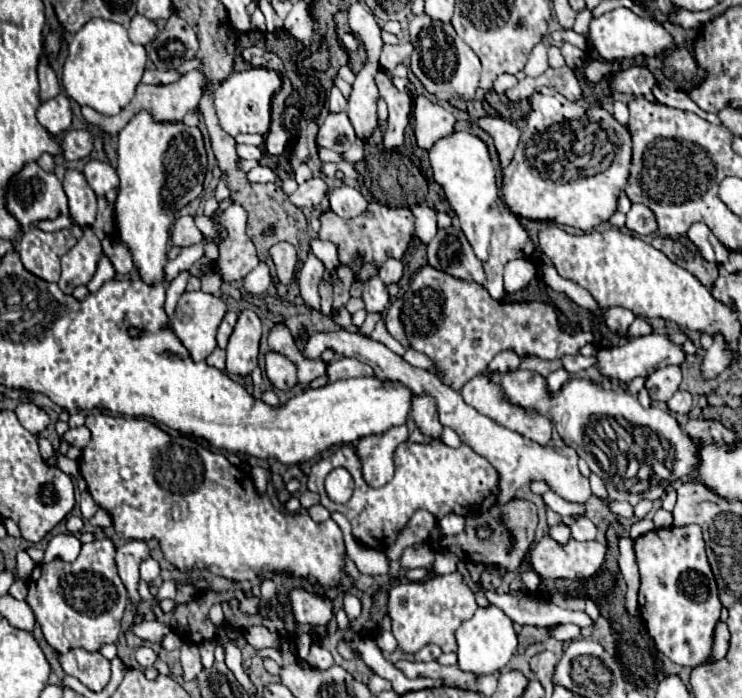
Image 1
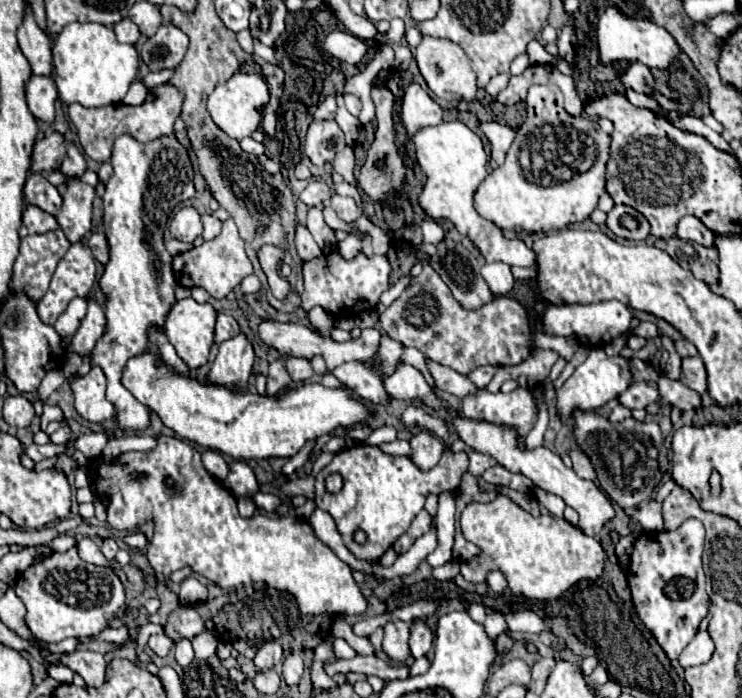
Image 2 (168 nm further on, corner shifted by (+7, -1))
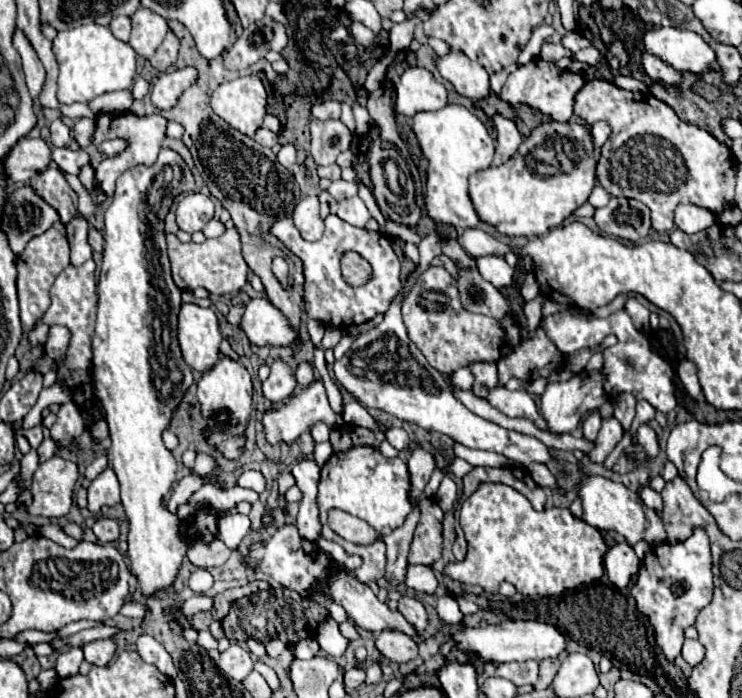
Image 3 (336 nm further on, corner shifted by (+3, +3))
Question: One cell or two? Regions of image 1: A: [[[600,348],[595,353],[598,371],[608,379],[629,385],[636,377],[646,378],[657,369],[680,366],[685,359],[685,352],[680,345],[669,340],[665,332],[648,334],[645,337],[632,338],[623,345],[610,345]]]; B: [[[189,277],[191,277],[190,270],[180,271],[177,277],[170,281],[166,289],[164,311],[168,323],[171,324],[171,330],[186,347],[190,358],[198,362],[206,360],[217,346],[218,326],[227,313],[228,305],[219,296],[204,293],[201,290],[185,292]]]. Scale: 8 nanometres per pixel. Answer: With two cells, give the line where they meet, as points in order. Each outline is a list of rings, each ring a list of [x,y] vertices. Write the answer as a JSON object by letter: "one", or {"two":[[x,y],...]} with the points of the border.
{"A":"one","B":{"two":[[185,292],[175,304],[170,319],[171,323]]}}

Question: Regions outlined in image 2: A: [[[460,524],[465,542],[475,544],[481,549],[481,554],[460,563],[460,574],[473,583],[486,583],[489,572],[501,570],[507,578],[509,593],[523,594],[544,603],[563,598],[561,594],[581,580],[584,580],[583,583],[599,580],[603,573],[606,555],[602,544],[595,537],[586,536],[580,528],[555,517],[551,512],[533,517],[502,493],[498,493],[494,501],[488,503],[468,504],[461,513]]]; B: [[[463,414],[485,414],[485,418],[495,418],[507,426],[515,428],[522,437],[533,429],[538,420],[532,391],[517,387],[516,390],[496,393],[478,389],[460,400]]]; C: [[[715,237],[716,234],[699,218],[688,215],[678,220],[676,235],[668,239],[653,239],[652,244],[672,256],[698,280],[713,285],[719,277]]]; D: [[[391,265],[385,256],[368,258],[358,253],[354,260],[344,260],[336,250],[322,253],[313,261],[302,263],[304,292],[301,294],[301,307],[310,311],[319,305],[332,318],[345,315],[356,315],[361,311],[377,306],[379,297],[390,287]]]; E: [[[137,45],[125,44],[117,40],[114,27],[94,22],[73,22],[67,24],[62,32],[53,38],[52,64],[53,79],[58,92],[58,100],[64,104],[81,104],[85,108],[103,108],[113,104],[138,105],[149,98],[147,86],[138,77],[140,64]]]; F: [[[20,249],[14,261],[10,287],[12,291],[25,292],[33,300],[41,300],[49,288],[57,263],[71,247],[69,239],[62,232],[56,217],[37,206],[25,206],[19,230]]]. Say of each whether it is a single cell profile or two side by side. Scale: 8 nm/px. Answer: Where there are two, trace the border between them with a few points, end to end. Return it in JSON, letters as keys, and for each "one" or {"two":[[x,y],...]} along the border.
{"A":"one","B":"one","C":{"two":[[676,235],[683,240],[696,244],[699,243],[706,247],[713,247]]},"D":"one","E":{"two":[[138,79],[129,86],[121,100],[122,102]]},"F":{"two":[[59,229],[29,234],[20,239]]}}

